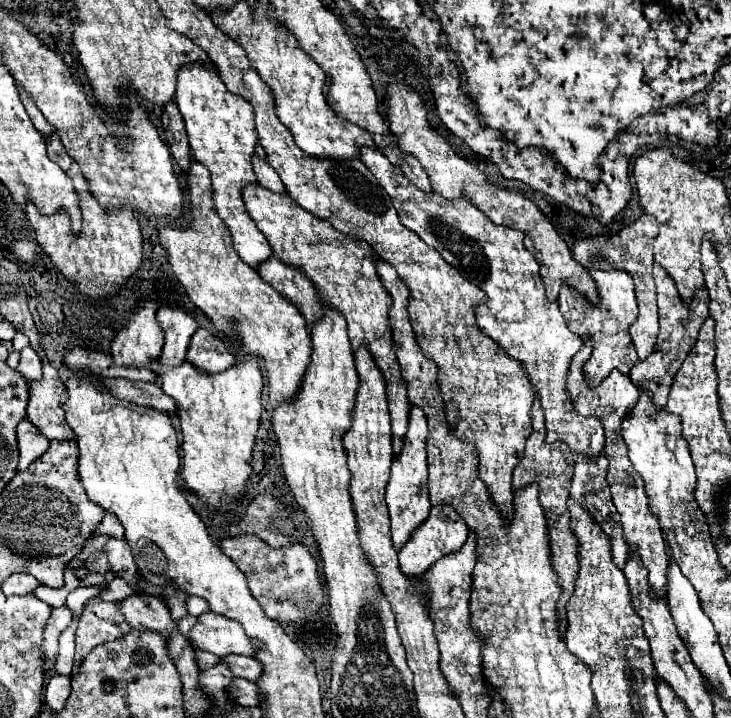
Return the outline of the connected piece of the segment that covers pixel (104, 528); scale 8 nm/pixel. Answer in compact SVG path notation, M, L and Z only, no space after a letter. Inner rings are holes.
M106 512L104 518L102 518L102 524L96 526L96 534L94 536L100 536L100 534L104 534L108 538L124 538L124 528L116 520L116 516L112 516L110 512Z

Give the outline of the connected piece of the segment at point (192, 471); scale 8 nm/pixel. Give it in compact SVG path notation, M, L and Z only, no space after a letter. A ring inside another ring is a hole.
M256 358L238 362L220 374L196 372L188 362L168 368L152 360L150 370L162 378L162 390L176 400L182 428L182 488L194 492L214 512L234 512L252 474L254 434L262 414L262 372Z

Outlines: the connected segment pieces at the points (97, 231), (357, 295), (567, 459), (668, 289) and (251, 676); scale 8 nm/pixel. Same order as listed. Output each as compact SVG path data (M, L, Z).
M20 88L20 98L22 98L22 104L24 104L30 120L34 122L36 130L46 140L50 160L56 162L60 168L64 168L64 172L70 176L70 180L74 184L74 190L78 194L80 212L82 212L82 232L78 236L74 236L70 232L70 218L68 218L68 214L58 212L54 216L42 216L38 212L38 208L32 202L28 202L26 216L28 216L30 224L32 224L32 228L34 228L36 242L50 256L50 260L58 268L58 272L62 272L66 280L70 280L72 284L76 284L82 294L86 294L90 298L116 296L120 292L120 286L142 264L144 250L142 250L142 234L140 234L138 220L134 218L134 214L130 212L130 208L124 208L120 212L106 212L104 208L100 208L100 204L96 202L96 198L88 192L88 182L84 182L84 176L82 176L80 168L66 154L66 150L64 150L64 146L62 146L56 130L52 128L52 124L42 116L42 112L36 108L36 104L32 102L32 98L22 88Z
M248 184L244 188L244 202L248 214L268 238L274 256L288 266L300 268L300 272L304 272L304 276L308 276L308 280L320 292L326 306L344 314L348 322L348 338L352 344L352 352L364 346L372 354L376 366L380 368L386 380L386 398L392 418L392 448L394 452L400 452L404 444L404 432L408 430L410 404L406 400L406 384L400 376L400 366L394 354L392 330L388 324L388 308L392 304L392 298L388 296L388 290L384 288L376 272L376 252L366 242L350 240L348 236L334 230L330 222L312 216L304 208L300 208L288 194L278 196L274 192L268 192L260 184Z
M534 400L532 406L532 434L526 442L526 456L514 470L514 482L512 492L518 492L524 486L536 484L538 486L538 502L546 514L548 534L550 534L550 552L552 552L552 566L556 570L556 576L562 586L562 596L570 596L574 592L574 580L578 572L578 556L576 556L576 538L572 538L570 530L570 516L566 510L566 500L570 492L570 480L574 474L574 458L564 442L548 444L546 428L544 428L544 410L540 408L540 400Z
M654 266L654 280L656 280L656 288L658 288L658 310L660 310L660 334L658 334L658 342L654 352L638 362L632 370L630 370L630 380L634 382L634 386L644 388L644 392L648 392L648 396L652 396L652 404L654 408L664 408L666 400L668 400L668 392L672 386L672 380L676 376L676 372L680 370L684 358L688 356L688 352L694 348L696 338L698 338L698 330L704 324L704 320L708 318L708 290L700 290L696 294L696 300L692 302L694 306L686 306L682 302L682 298L678 296L678 290L674 286L674 280L666 274L666 270L662 266Z
M226 656L222 658L224 664L228 664L232 668L232 674L234 676L240 676L240 678L246 678L250 682L256 682L258 676L262 674L262 666L254 660L254 658L246 658L246 656Z

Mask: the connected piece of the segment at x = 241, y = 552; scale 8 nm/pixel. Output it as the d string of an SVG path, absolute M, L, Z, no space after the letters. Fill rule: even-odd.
M236 536L222 540L220 548L246 574L248 588L268 618L278 622L298 622L320 610L324 600L322 584L318 580L316 562L302 544L272 548L256 536Z

